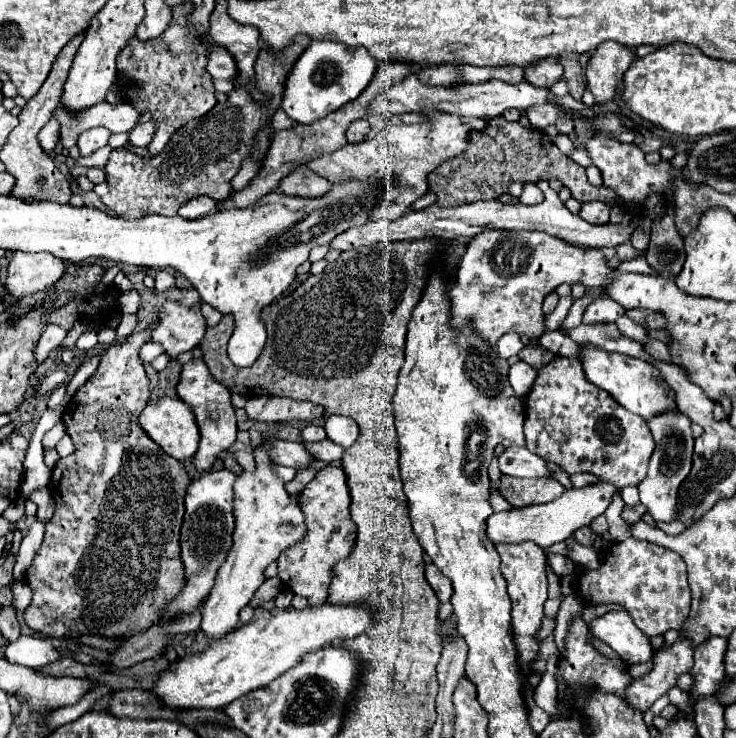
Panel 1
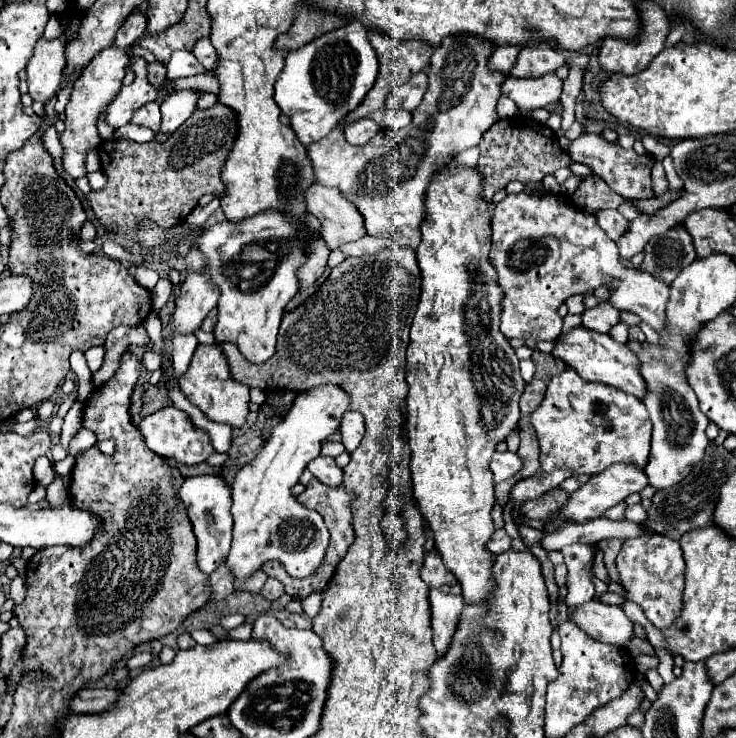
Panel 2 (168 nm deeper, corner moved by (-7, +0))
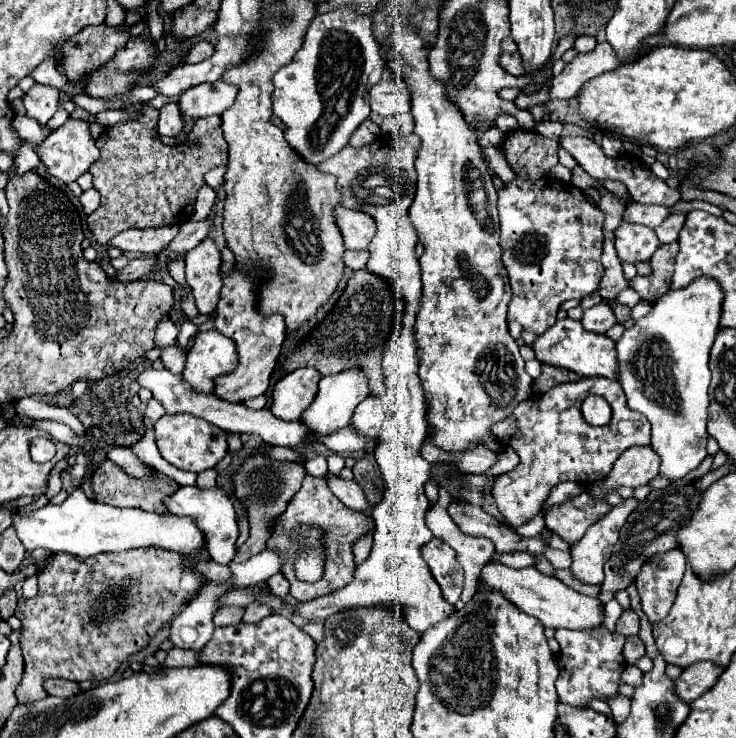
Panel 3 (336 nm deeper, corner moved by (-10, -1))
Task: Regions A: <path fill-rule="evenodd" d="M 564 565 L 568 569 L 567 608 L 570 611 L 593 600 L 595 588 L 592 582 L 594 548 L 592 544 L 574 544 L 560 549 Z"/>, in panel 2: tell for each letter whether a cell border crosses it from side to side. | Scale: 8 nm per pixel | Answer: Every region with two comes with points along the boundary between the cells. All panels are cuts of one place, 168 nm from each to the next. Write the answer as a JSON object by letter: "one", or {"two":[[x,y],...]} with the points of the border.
{"A":"one"}

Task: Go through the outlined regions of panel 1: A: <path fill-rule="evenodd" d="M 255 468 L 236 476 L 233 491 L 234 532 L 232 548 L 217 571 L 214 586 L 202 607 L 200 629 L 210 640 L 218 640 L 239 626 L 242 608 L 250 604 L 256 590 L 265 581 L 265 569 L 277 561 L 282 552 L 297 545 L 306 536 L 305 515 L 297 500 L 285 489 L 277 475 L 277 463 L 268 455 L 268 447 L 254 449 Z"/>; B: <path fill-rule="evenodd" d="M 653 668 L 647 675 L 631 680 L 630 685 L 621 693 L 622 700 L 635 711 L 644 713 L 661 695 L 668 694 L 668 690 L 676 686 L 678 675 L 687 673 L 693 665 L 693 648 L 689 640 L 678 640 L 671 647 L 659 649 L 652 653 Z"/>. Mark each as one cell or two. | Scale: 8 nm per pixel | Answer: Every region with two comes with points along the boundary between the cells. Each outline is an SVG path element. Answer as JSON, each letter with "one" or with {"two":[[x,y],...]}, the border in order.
{"A":"one","B":"one"}

